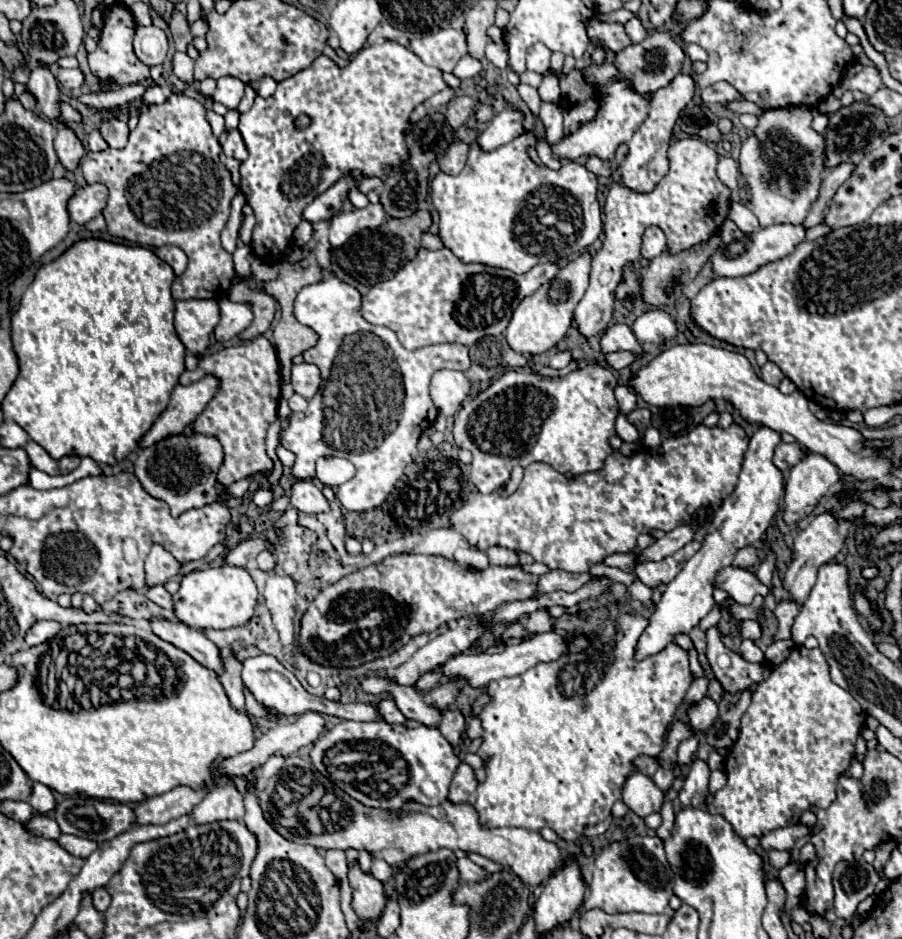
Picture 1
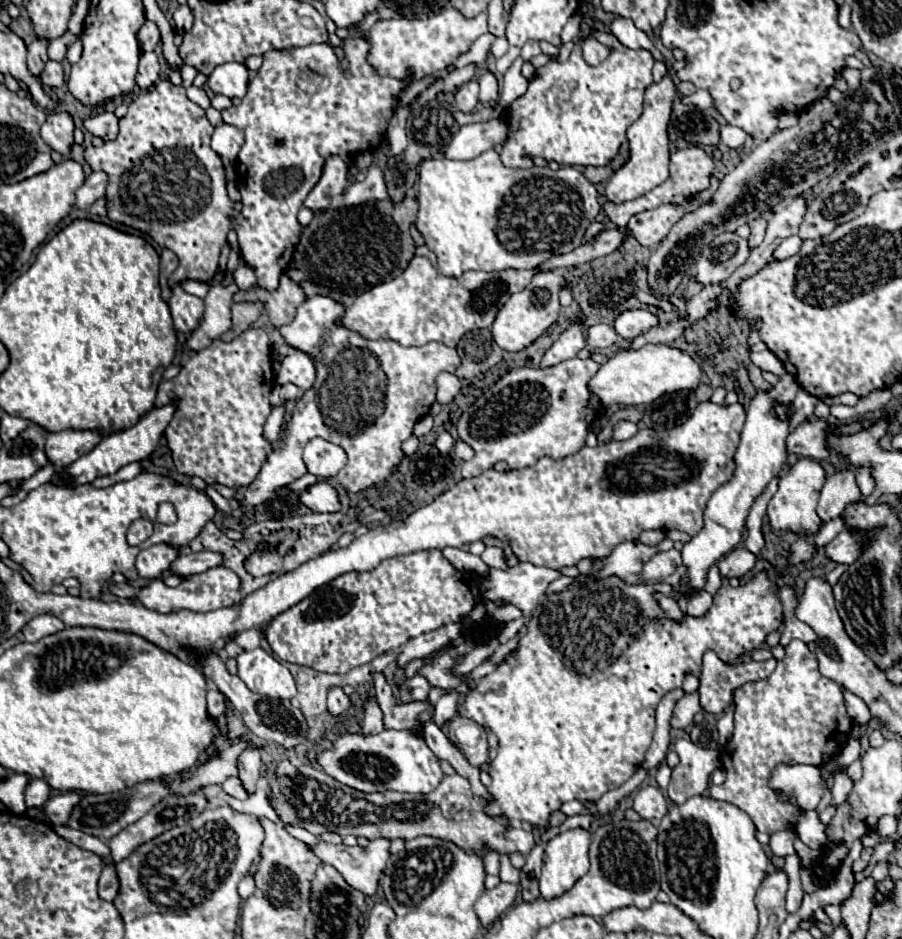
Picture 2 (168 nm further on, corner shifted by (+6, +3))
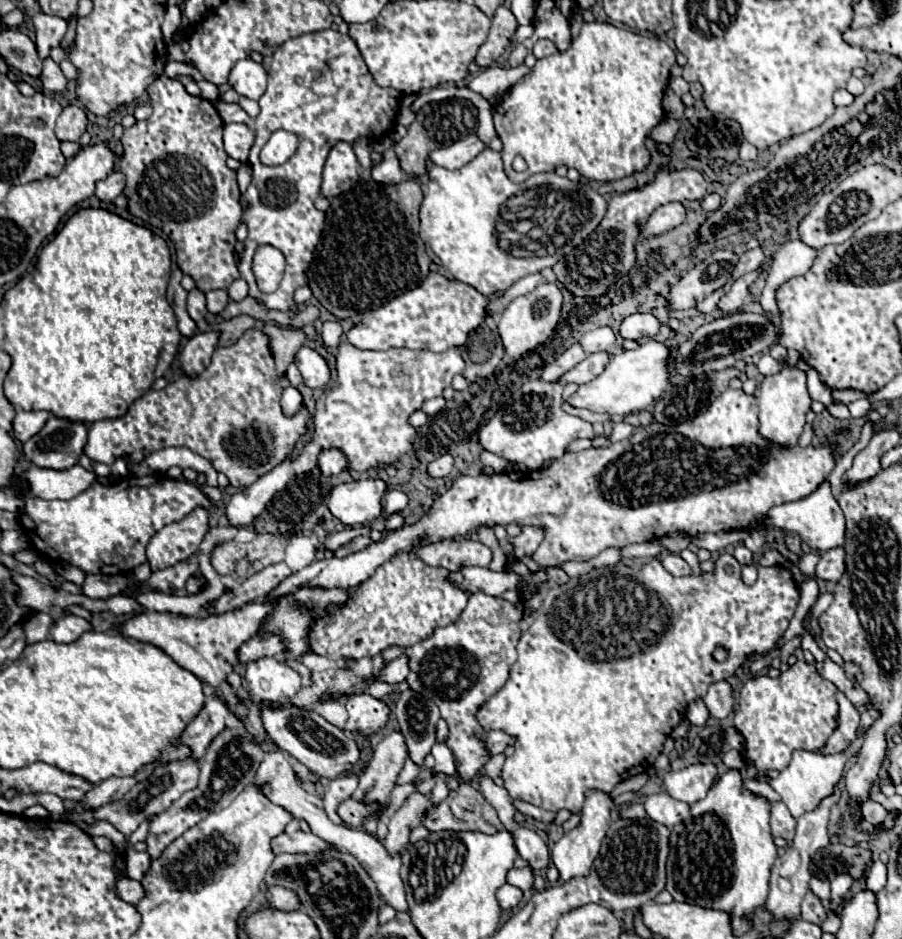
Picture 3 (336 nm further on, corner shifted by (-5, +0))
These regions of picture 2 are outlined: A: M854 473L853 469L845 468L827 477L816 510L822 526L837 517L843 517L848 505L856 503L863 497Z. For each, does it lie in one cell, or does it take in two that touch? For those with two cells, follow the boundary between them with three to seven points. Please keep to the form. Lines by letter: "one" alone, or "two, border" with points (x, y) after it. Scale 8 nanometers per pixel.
A: one

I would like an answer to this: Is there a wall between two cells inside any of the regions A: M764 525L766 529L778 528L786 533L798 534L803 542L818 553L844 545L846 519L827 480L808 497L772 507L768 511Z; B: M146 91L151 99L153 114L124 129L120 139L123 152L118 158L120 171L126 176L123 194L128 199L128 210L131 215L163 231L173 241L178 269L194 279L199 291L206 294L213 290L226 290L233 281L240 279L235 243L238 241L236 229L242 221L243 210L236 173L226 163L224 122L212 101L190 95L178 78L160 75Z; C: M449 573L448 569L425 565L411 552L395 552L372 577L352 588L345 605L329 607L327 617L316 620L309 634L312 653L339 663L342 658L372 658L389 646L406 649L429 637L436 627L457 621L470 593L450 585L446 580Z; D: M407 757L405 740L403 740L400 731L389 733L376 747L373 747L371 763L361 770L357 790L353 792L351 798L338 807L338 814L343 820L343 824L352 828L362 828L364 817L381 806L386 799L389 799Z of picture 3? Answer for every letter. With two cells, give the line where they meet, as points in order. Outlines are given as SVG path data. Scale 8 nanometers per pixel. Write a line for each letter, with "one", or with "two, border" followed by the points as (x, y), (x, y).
A: one
B: one
C: one
D: two, border (351, 798), (362, 803), (377, 803), (379, 805)

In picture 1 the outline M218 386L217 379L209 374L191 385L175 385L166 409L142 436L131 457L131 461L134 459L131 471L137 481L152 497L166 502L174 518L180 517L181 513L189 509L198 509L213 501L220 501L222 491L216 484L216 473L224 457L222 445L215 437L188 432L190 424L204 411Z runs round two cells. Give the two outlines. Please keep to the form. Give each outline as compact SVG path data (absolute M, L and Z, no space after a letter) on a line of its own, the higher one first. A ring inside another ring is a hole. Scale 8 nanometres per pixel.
M209 374L191 385L175 385L166 409L142 436L138 448L147 448L173 435L188 433L190 424L204 411L218 386L217 379Z
M188 432L165 438L147 448L137 448L131 457L131 461L134 459L131 471L144 490L155 499L166 502L172 517L177 518L189 509L220 501L222 491L216 484L216 473L223 457L218 439Z

